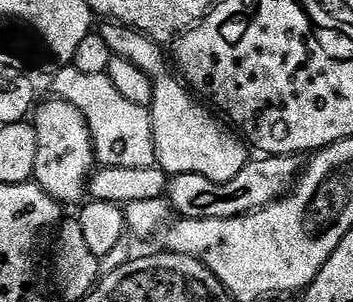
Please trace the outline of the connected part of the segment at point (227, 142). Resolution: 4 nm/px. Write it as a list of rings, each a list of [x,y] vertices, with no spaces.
[[[118,24],[104,26],[107,27],[102,27],[101,33],[103,39],[109,44],[112,55],[137,64],[137,68],[141,68],[141,72],[145,72],[151,78],[153,100],[149,109],[153,124],[153,140],[155,141],[155,161],[159,169],[165,171],[169,176],[196,174],[205,176],[214,182],[233,180],[233,176],[237,176],[237,172],[241,172],[241,168],[245,168],[249,161],[248,147],[245,145],[244,139],[234,129],[224,125],[176,77],[169,65],[168,55],[167,58],[163,55],[164,47],[160,43],[153,41],[148,34],[140,34],[138,30],[131,30],[127,26]]]

